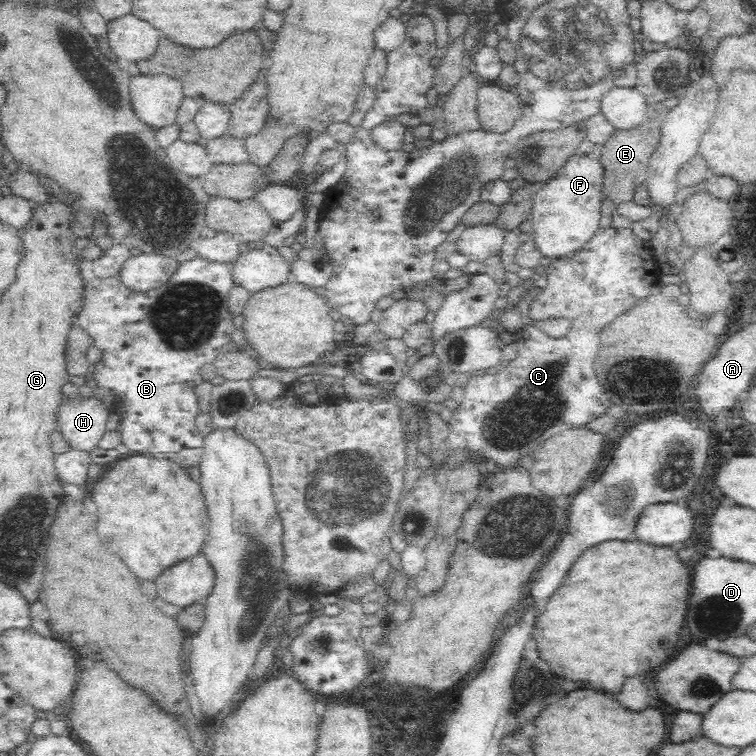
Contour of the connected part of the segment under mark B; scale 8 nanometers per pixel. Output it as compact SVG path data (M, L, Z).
M200 256L180 263L176 269L176 274L173 274L166 284L147 290L146 292L128 288L119 276L94 276L94 278L87 282L85 288L85 305L76 323L90 335L91 344L102 351L102 360L95 364L96 370L93 372L92 377L98 387L110 389L113 394L115 404L111 406L112 412L122 417L122 422L120 422L118 429L122 437L123 450L133 453L140 452L140 454L146 456L164 456L168 452L175 452L176 454L183 448L198 448L203 446L205 436L196 427L195 421L196 416L200 412L196 387L204 382L200 375L202 366L213 362L216 357L217 348L231 342L231 334L233 333L232 330L234 330L232 319L235 316L230 312L229 292L234 284L235 282L228 264L222 264Z

